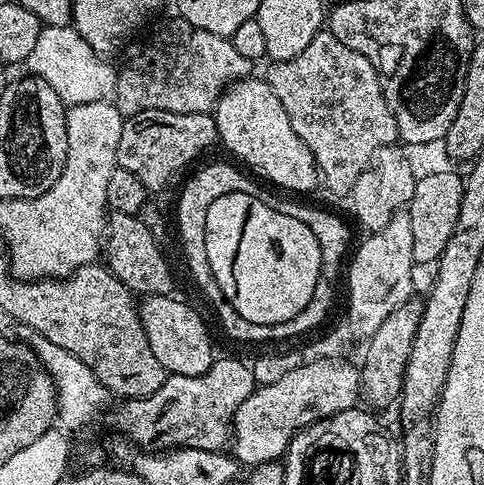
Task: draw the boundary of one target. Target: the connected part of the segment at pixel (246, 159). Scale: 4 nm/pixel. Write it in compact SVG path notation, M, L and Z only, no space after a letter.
M253 79L237 81L218 100L215 119L220 143L225 143L226 150L231 155L238 156L233 158L240 161L246 169L254 168L249 170L262 172L270 185L278 184L279 187L286 188L281 190L289 194L305 194L301 192L309 192L319 184L315 158L303 138L299 138L299 134L291 130L287 110L283 110L283 102L275 98L275 90L271 90L268 79Z

